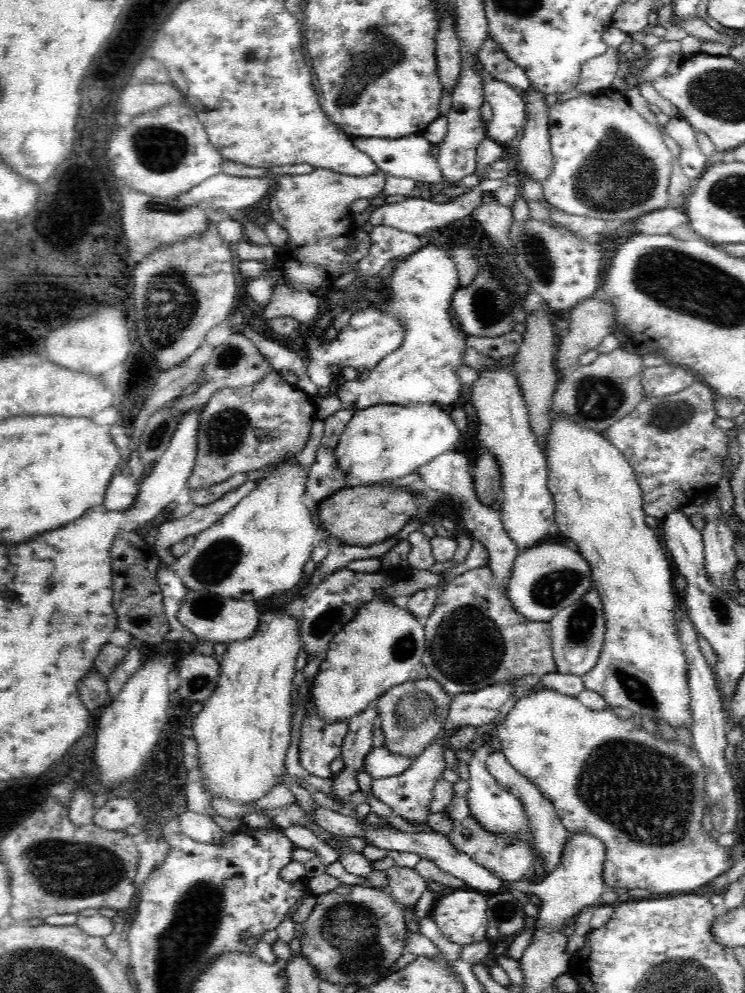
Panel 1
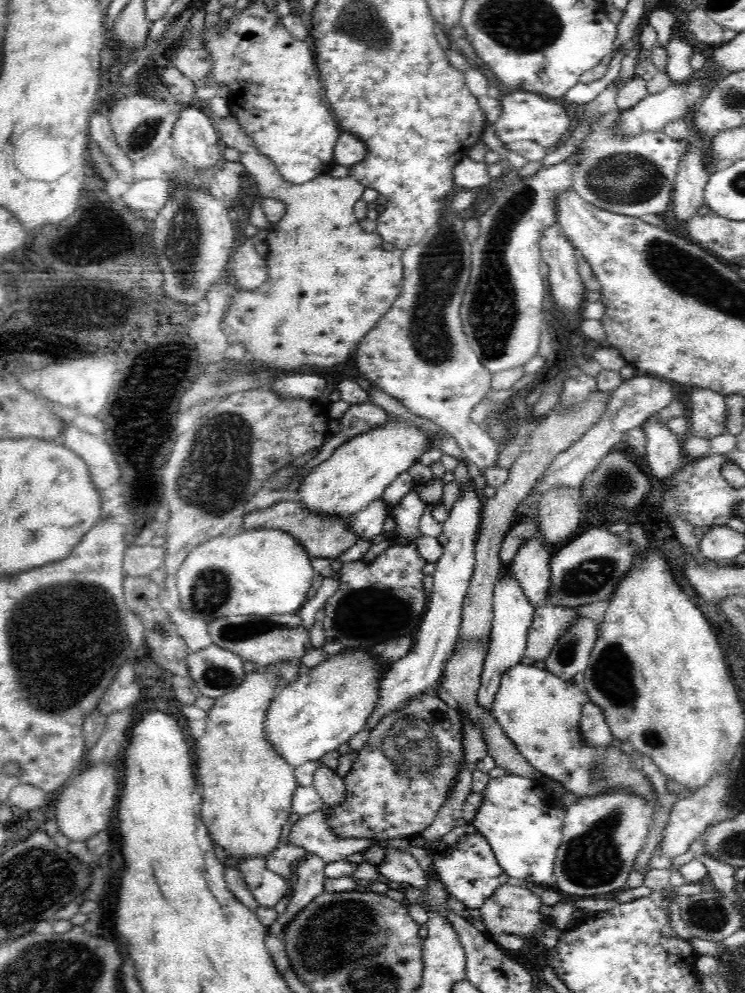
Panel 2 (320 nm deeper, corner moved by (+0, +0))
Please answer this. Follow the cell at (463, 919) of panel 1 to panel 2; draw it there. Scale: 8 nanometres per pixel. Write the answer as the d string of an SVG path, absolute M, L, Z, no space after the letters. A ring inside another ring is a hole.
M472 824L455 826L441 838L440 844L431 853L442 884L468 910L480 909L485 901L492 899L497 889L510 882L508 874L496 860L490 843Z

